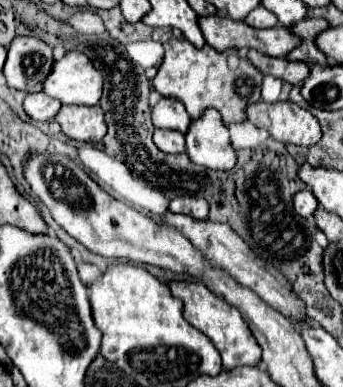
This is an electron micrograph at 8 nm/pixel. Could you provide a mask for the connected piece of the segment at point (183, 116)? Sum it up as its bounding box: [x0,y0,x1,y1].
[152,97,192,133]

